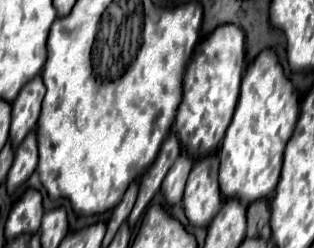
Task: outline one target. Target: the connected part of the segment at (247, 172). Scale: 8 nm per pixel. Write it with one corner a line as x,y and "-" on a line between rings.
260,51
242,77
238,105
220,147
218,177
224,197
238,197
242,203
250,203
274,195
276,183
280,179
284,147
294,131
298,109
298,95
294,93
292,81
284,77
276,51

